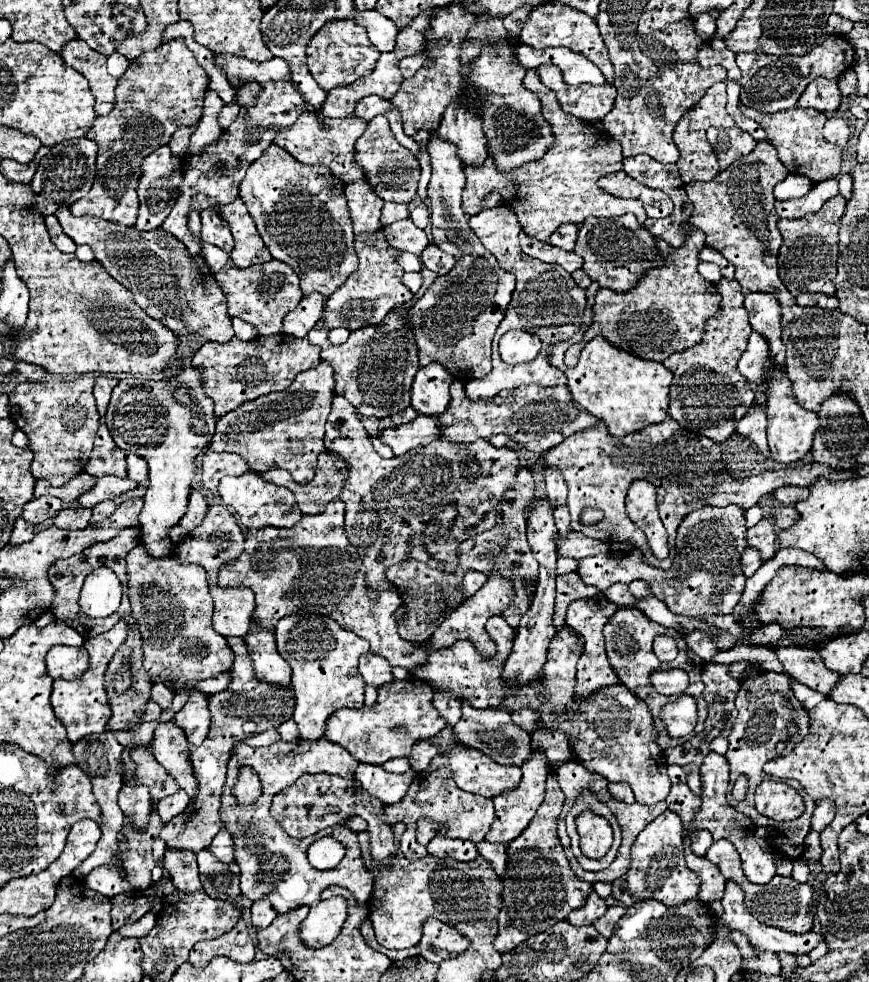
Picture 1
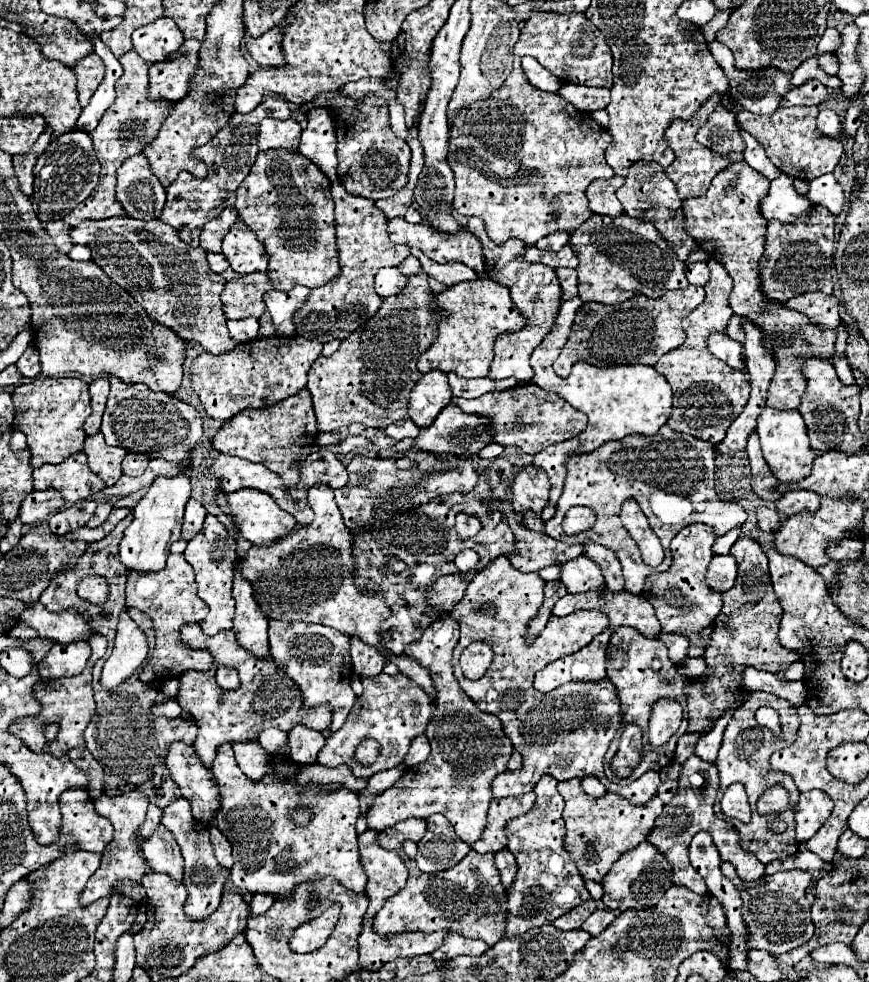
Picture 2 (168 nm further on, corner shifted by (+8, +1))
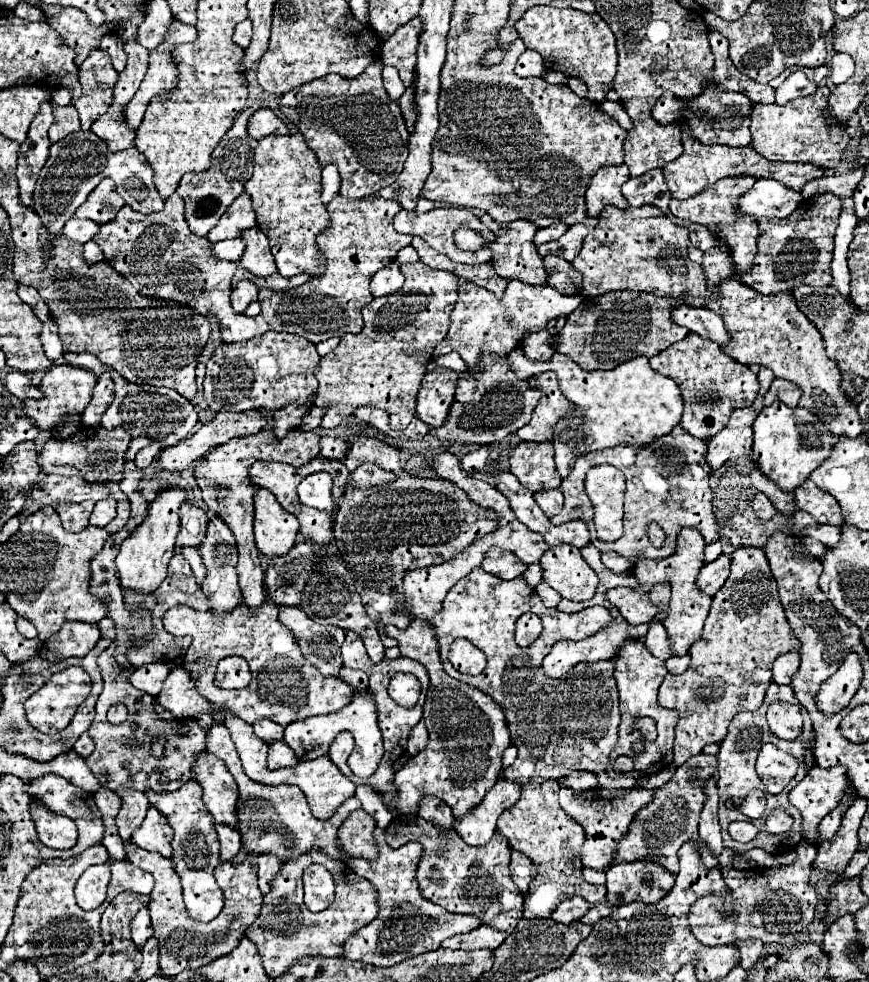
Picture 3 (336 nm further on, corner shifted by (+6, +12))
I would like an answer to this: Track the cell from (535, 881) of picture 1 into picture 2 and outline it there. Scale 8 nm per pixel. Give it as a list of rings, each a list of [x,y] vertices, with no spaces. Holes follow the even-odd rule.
[[[545,774],[533,790],[537,794],[533,808],[507,824],[507,848],[517,860],[517,876],[511,884],[511,890],[507,890],[505,938],[515,938],[525,934],[529,928],[551,924],[555,918],[563,916],[589,898],[585,880],[569,860],[569,854],[563,850],[563,798],[557,792],[557,780]]]

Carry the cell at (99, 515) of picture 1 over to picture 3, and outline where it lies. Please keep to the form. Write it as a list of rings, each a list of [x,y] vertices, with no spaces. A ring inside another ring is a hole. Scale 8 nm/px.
[[[113,497],[103,499],[101,503],[95,503],[95,509],[91,513],[91,525],[107,527],[115,519],[115,515],[117,515],[115,507],[117,507],[117,501]]]

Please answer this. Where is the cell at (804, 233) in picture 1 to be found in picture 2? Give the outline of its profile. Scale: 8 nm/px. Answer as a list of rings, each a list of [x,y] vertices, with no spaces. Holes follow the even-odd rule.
[[[811,206],[811,212],[801,214],[793,222],[779,222],[769,220],[767,224],[767,242],[765,242],[765,254],[761,258],[761,288],[767,298],[777,302],[787,302],[793,296],[805,294],[805,292],[833,292],[833,244],[835,244],[835,216],[825,206]]]

